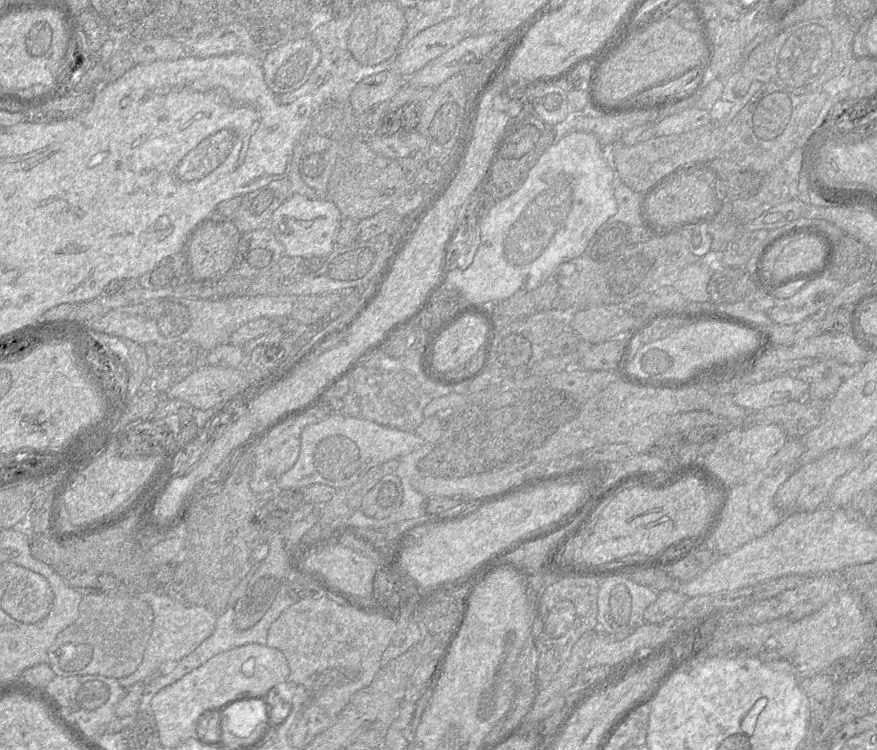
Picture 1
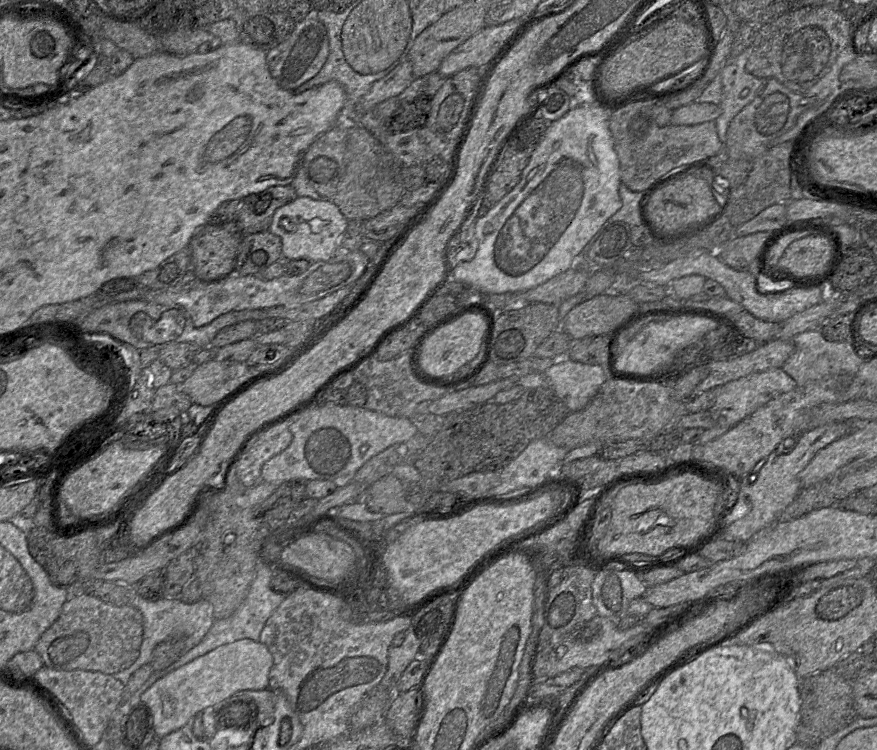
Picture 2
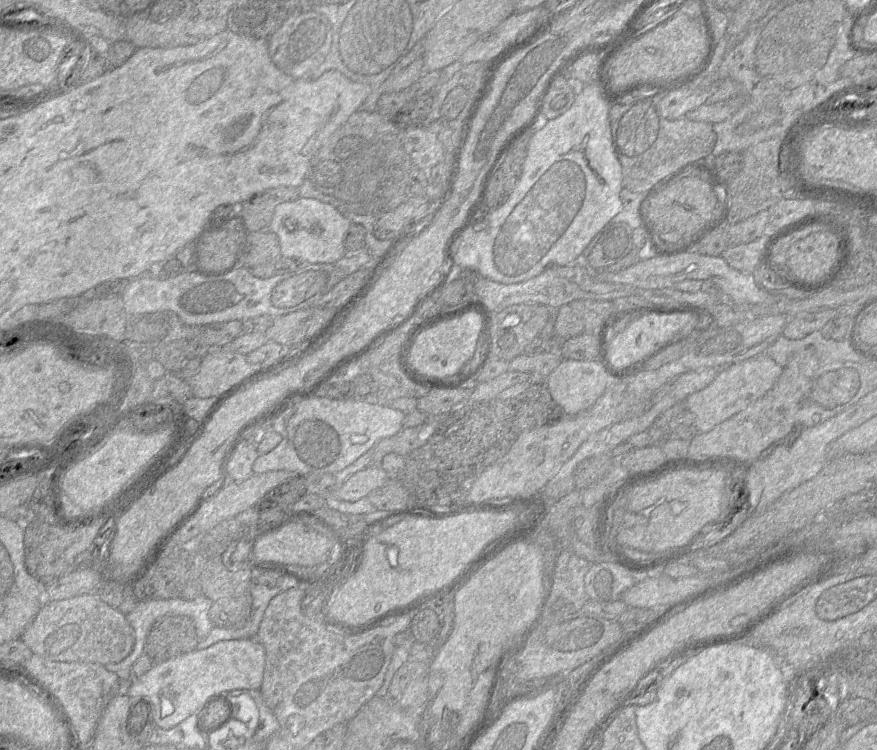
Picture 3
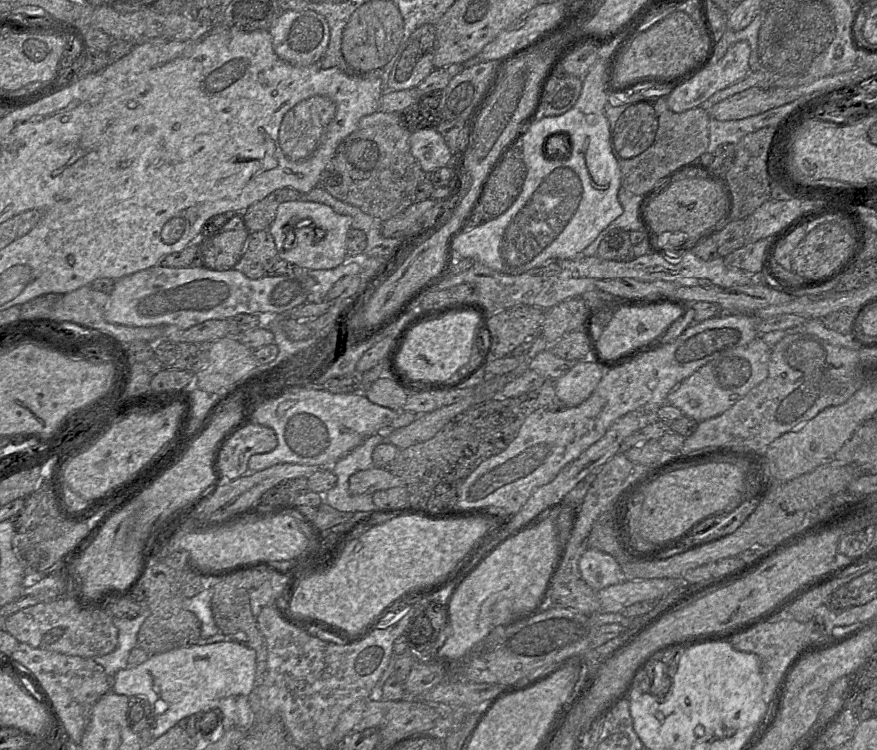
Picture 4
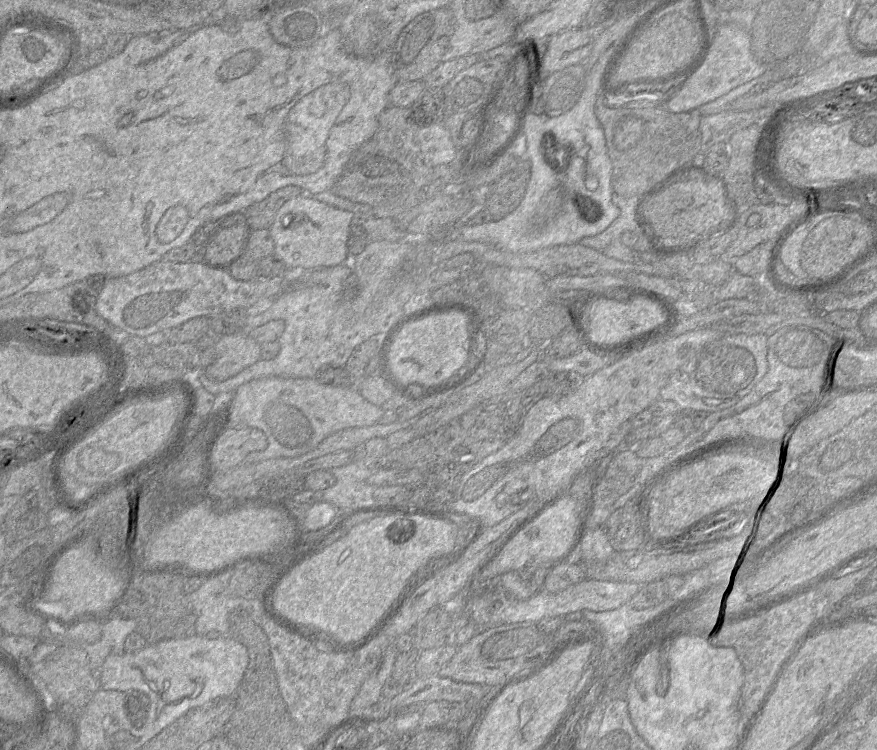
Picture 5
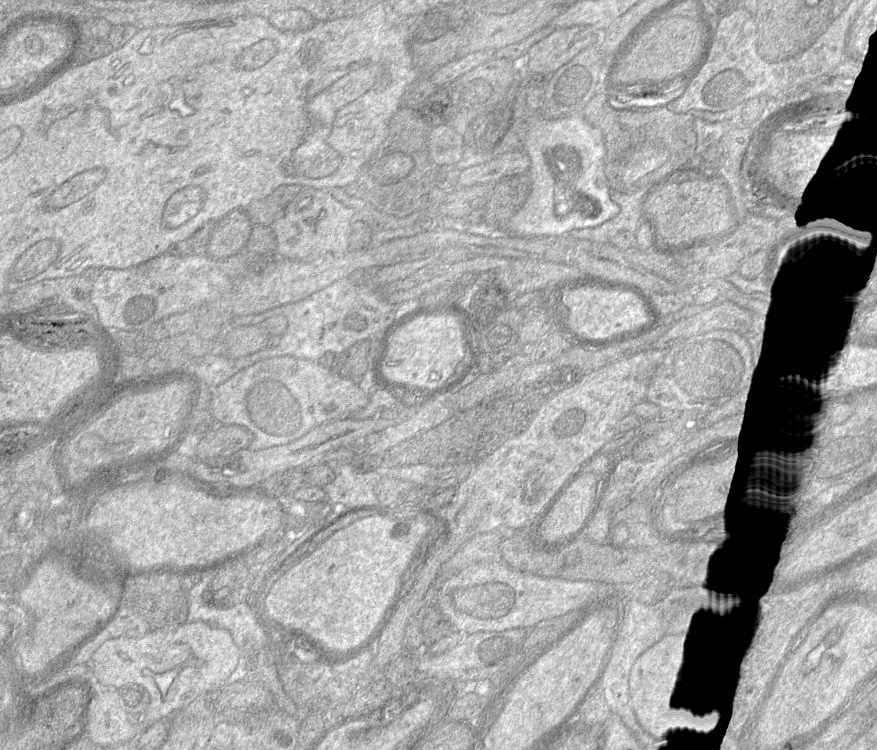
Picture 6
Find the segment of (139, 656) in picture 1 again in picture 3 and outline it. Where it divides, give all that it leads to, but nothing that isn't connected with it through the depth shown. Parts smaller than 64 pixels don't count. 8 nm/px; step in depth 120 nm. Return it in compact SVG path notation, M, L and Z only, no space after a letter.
M95 592L47 603L19 639L33 654L51 661L101 665L122 661L135 643L133 628L125 615L104 603Z

